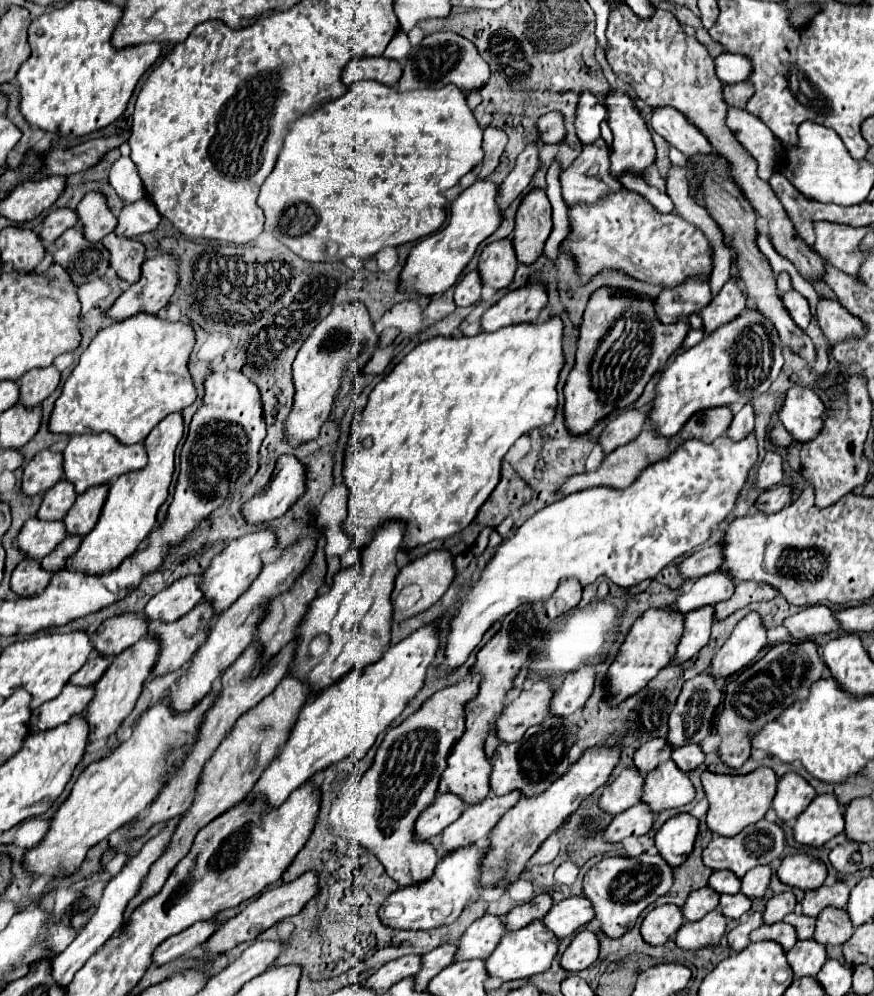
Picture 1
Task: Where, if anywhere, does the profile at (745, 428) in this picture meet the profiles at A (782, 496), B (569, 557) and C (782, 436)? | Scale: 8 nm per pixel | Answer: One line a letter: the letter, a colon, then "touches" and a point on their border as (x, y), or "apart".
A: apart
B: touches (735, 440)
C: apart

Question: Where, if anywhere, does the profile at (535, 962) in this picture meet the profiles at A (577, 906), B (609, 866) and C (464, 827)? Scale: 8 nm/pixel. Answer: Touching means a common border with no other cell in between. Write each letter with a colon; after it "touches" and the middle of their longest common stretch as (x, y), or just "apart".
A: touches (549, 930)
B: apart
C: apart

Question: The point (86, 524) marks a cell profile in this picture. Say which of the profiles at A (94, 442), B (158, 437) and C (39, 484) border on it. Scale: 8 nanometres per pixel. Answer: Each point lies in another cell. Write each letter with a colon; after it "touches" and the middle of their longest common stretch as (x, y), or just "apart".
A: touches (92, 487)
B: touches (100, 512)
C: apart

